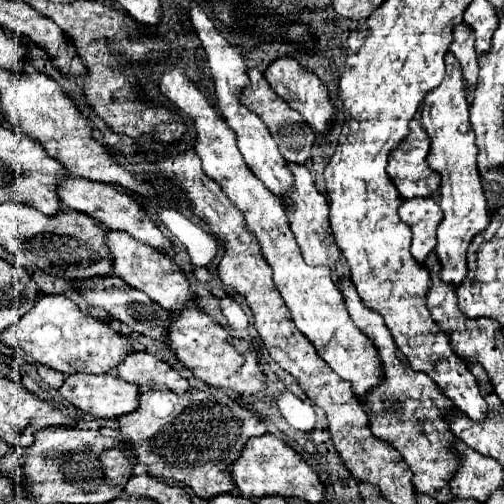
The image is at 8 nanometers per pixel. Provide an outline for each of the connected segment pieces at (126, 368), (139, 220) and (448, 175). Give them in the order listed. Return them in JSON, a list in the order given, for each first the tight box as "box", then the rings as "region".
[{"box":[116,352,190,394],"region":[[[144,352],[130,354],[116,368],[116,372],[118,372],[120,378],[124,378],[132,384],[138,384],[138,388],[164,384],[176,394],[184,394],[190,388],[188,380],[182,378],[170,364],[166,364],[164,360],[158,360],[152,354],[144,354]]]},{"box":[62,176,172,250],"region":[[[70,176],[70,180],[66,180],[66,184],[62,184],[62,204],[92,216],[94,220],[98,220],[102,226],[106,226],[110,230],[128,232],[130,236],[134,236],[136,240],[140,240],[144,244],[150,244],[152,248],[160,248],[160,250],[172,248],[170,238],[164,236],[164,232],[154,224],[154,220],[146,214],[144,206],[138,204],[138,200],[134,196],[130,196],[128,192],[124,192],[116,186],[110,186],[104,182],[94,182],[94,180],[78,180],[78,178]]]},{"box":[422,52,490,288],"region":[[[450,52],[446,54],[446,76],[444,76],[442,84],[438,88],[434,88],[430,94],[426,94],[424,110],[422,110],[422,124],[424,124],[424,130],[430,136],[430,142],[432,142],[426,162],[442,178],[442,182],[440,182],[440,208],[444,212],[444,218],[438,226],[438,244],[436,244],[434,252],[438,256],[438,262],[442,264],[442,268],[440,268],[442,282],[452,284],[454,288],[458,288],[462,284],[462,280],[466,278],[466,274],[468,274],[468,266],[466,266],[468,246],[472,244],[476,234],[480,234],[488,228],[490,214],[488,214],[488,208],[486,208],[486,198],[484,198],[484,192],[482,192],[480,172],[478,172],[478,164],[476,164],[478,148],[474,144],[474,130],[472,130],[470,120],[468,120],[468,102],[466,102],[466,92],[464,92],[464,76],[460,72],[458,60]]]}]

